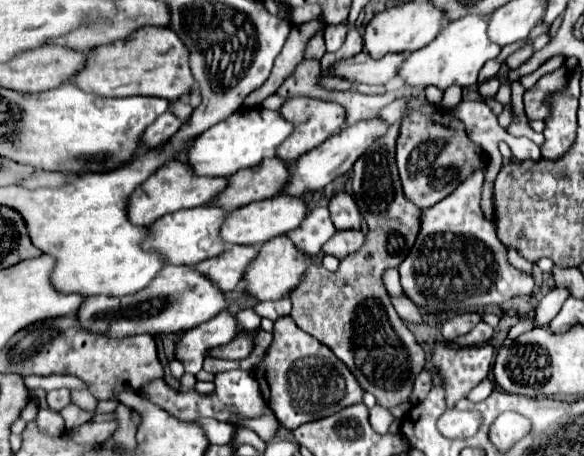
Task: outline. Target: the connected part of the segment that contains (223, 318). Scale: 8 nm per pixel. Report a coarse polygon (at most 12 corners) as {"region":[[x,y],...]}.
{"region":[[223,311],[187,331],[175,357],[197,375],[203,351],[237,335],[235,313]]}

